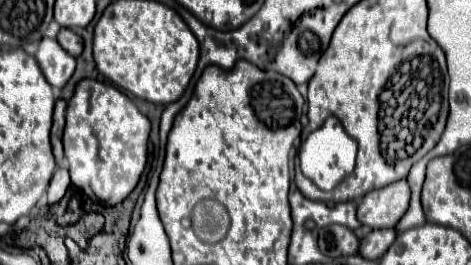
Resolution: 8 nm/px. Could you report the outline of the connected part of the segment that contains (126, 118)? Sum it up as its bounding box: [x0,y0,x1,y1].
[63,78,149,206]

